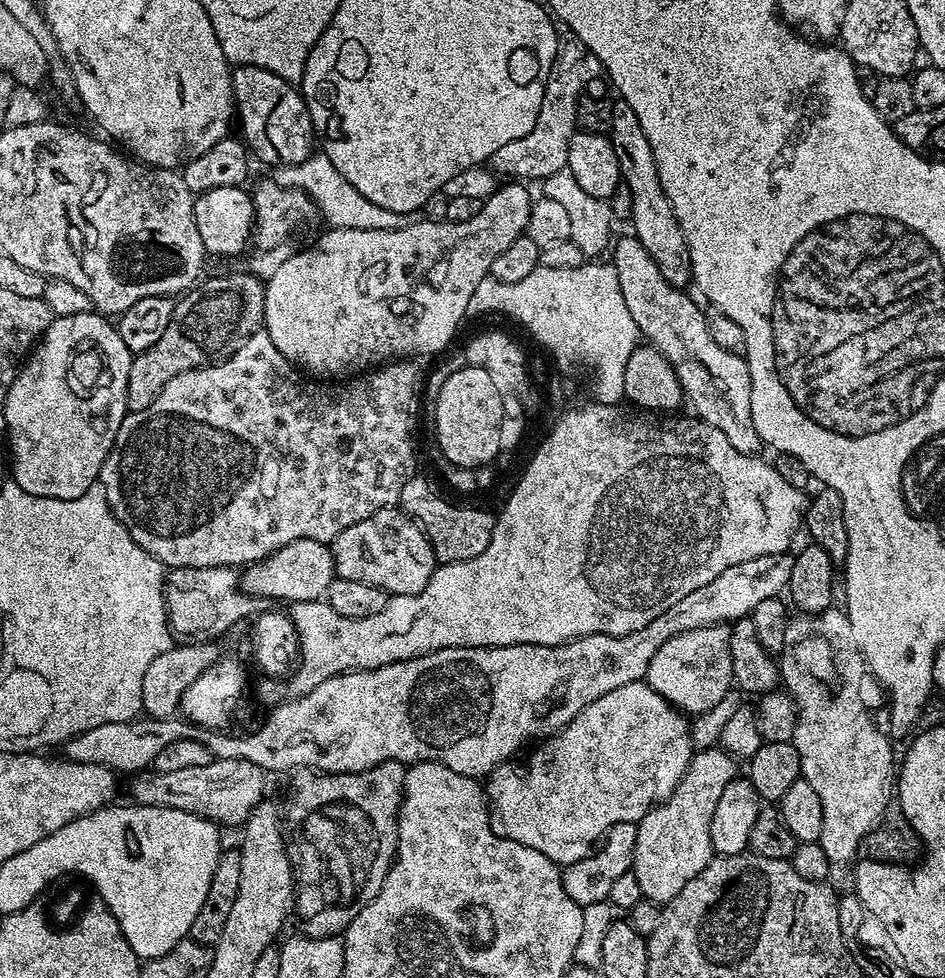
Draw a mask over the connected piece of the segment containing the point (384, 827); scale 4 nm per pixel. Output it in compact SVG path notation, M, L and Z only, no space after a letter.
M387 760L373 768L367 768L361 772L321 772L319 774L300 774L300 777L292 784L292 793L288 796L288 812L283 813L282 827L284 830L284 843L288 850L288 857L292 860L294 873L294 912L300 915L299 931L311 940L321 940L327 936L339 937L362 914L362 906L369 904L382 890L382 882L386 874L391 870L396 858L396 843L398 842L398 822L400 821L400 804L404 800L405 765L397 760Z

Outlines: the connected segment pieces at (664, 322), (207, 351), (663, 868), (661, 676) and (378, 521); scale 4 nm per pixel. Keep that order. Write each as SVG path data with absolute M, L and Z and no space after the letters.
M627 234L620 241L615 241L610 252L610 263L612 269L618 274L619 285L622 290L623 301L630 310L631 317L637 324L639 335L651 347L656 348L670 362L674 374L680 383L680 391L683 399L692 403L692 408L699 419L705 420L714 430L722 430L723 436L742 454L751 456L759 453L762 448L762 441L758 430L754 430L754 414L750 414L750 370L748 361L743 355L731 352L728 348L723 348L716 341L716 336L712 333L712 328L708 325L708 320L704 317L704 312L687 296L687 291L676 288L666 278L662 278L662 270L658 270L658 262L650 258L646 246L634 235Z
M232 272L229 276L206 280L197 283L176 300L176 309L170 318L170 326L166 326L166 334L162 334L162 338L158 338L150 350L133 355L130 378L126 382L129 412L146 410L146 406L158 398L170 378L186 370L203 368L209 361L227 360L253 334L261 331L266 287L263 279L259 280L248 272Z
M719 746L701 747L670 798L651 808L638 822L631 871L638 878L638 886L642 886L645 901L659 906L669 904L674 894L712 861L710 821L714 819L714 806L718 806L722 790L737 779L736 764L731 754Z
M712 625L684 631L670 638L651 659L647 683L689 715L697 716L708 711L731 691L734 682L733 663L730 662L730 632L727 625Z
M399 507L383 508L370 518L362 518L362 522L354 522L342 534L338 534L331 542L335 575L350 578L354 582L366 582L366 586L378 586L382 591L392 596L409 596L418 594L430 582L438 561L426 534L420 529L419 524L412 520Z

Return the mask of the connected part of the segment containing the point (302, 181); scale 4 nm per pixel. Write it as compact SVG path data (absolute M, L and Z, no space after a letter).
M316 154L311 160L291 166L280 166L276 170L276 183L305 192L316 204L319 219L324 219L329 229L396 231L410 223L409 213L385 210L382 206L374 206L370 198L362 198L362 194L358 194L358 190L354 190L354 186L350 186L350 182L346 182L346 178L338 174L338 170L334 170L334 162L324 159L323 155Z

